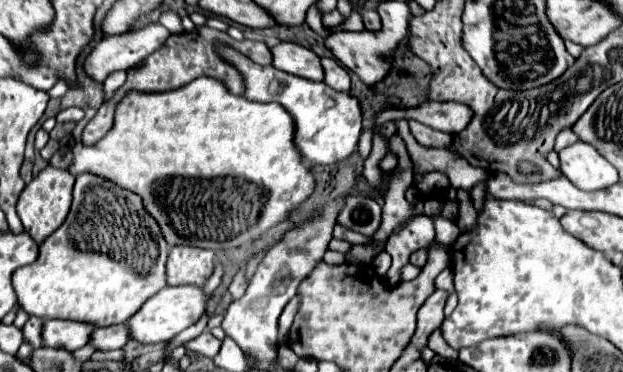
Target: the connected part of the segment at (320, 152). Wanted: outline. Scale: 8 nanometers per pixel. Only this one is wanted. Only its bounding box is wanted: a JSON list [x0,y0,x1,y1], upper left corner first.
[217,46,363,164]

